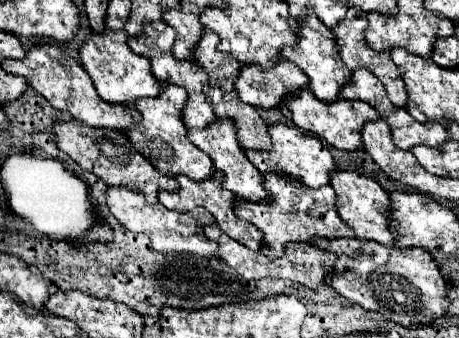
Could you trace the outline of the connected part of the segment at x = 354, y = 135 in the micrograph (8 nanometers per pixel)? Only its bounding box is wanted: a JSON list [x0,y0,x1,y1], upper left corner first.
[284,88,378,152]

